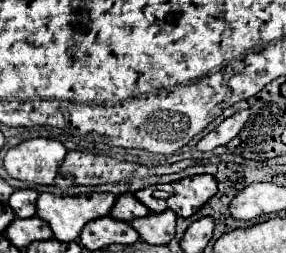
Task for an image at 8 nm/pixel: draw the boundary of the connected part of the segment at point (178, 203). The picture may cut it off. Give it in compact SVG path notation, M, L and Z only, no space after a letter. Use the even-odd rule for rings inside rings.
M194 175L180 179L176 183L166 183L166 185L152 185L146 189L136 191L134 195L140 197L140 201L152 211L152 213L162 213L164 209L172 209L178 217L188 217L200 209L214 193L216 193L218 181L212 175ZM154 189L170 191L172 195L168 199L156 199L152 195Z

